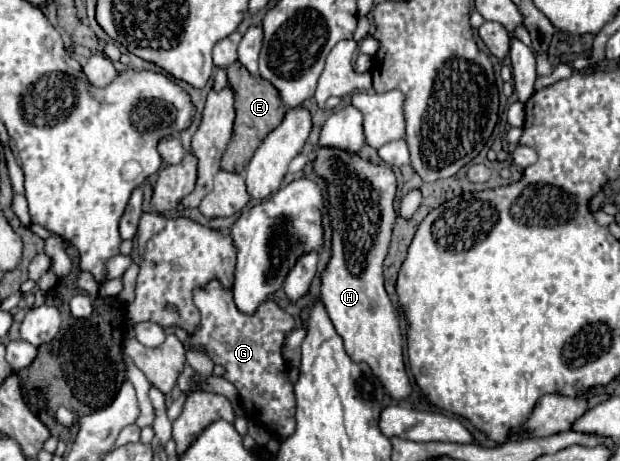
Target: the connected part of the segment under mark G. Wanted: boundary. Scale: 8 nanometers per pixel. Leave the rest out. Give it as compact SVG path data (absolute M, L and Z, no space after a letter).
M217 278L209 280L205 286L197 286L193 302L201 314L199 326L189 336L181 326L177 326L175 334L179 340L187 348L205 352L215 364L225 366L225 378L235 384L253 420L263 424L281 440L289 438L295 430L295 398L293 384L285 372L281 346L285 334L295 328L295 320L273 300L265 300L253 314L241 312L233 302L233 290L223 286Z

